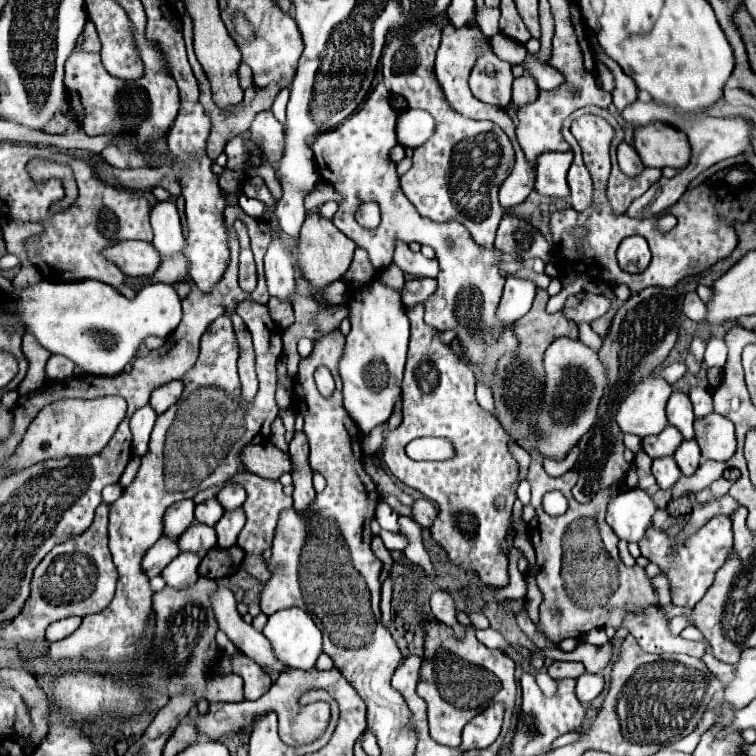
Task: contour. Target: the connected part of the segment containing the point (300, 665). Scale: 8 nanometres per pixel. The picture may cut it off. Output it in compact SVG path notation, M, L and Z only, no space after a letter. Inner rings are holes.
M289 607L283 611L277 611L269 617L263 635L271 641L273 651L277 653L277 659L281 663L285 663L287 667L297 667L297 669L311 669L317 661L317 657L323 653L323 639L321 639L321 631L315 625L315 621L311 619L311 615L303 609L297 607Z

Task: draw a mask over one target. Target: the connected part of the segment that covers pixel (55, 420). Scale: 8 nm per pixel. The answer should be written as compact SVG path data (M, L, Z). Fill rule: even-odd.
M123 397L61 399L57 403L51 403L29 425L23 441L17 445L13 457L9 457L5 465L5 473L17 473L45 459L63 459L69 455L91 457L99 453L117 431L117 425L123 421L125 411L127 411L127 403Z

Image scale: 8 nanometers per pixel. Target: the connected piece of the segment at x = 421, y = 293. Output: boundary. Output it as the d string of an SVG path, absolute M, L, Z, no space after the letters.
M409 279L405 281L403 289L401 289L401 301L405 307L411 307L415 303L425 303L427 297L437 289L437 281L435 279Z

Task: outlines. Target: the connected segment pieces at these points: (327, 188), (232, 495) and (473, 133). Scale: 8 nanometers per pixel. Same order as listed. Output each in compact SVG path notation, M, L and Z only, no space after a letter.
M318 182L313 191L306 196L304 206L307 211L311 211L327 201L341 203L341 195L335 191L334 187L327 182Z
M225 485L217 495L217 501L225 511L233 511L237 507L243 507L245 499L247 499L247 495L241 485Z
M427 25L419 29L419 37L391 37L381 55L383 77L389 89L405 97L411 109L431 113L437 123L435 135L415 149L411 169L399 179L401 189L423 217L435 223L459 221L479 247L491 249L503 217L497 191L513 169L515 151L509 137L495 123L467 119L451 109L433 71L437 49L439 29Z

